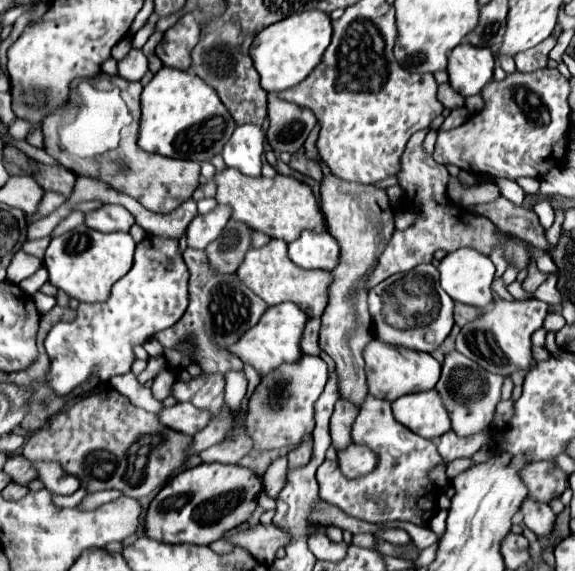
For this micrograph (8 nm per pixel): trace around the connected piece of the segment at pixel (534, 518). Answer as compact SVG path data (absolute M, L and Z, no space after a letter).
M527 498L527 502L523 502L521 506L521 512L523 512L525 526L531 528L537 534L537 538L547 538L553 534L557 516L549 506L543 506L541 502Z

